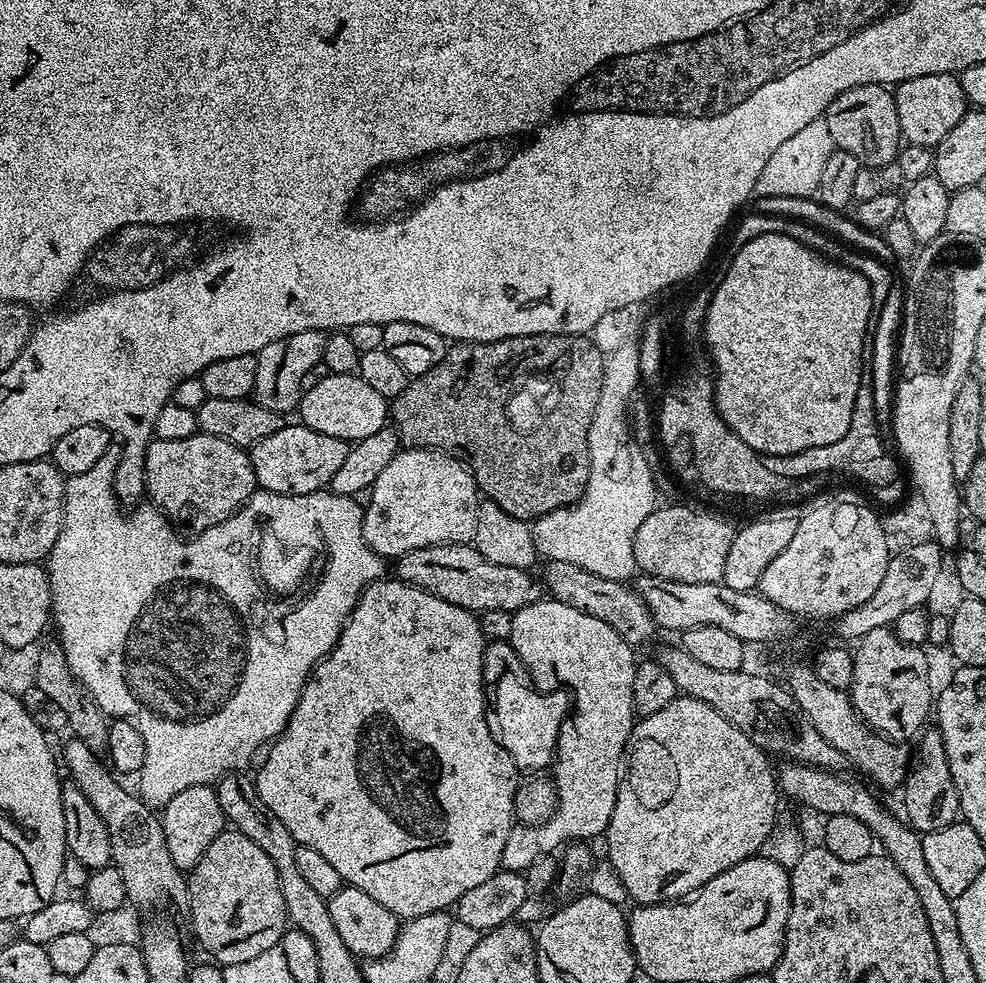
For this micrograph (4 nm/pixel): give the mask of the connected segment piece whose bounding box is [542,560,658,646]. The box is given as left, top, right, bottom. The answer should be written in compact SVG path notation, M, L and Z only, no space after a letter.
M548 560L545 565L542 584L551 599L566 606L574 606L574 610L582 610L590 614L590 618L606 622L610 630L617 632L626 643L633 646L646 643L655 632L658 632L658 625L652 619L644 600L636 592L635 587L629 586L625 581L598 578L598 574L590 574L590 570L582 570L582 566L570 566L570 562Z

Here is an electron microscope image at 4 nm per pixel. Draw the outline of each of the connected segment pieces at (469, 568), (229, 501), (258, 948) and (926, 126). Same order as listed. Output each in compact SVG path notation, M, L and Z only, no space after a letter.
M472 544L422 546L395 557L394 564L395 579L426 590L426 594L434 594L434 598L442 598L442 602L454 602L454 606L462 606L468 612L511 614L542 599L541 581L537 577L535 580L529 569L498 566Z
M197 431L195 436L177 438L175 442L153 438L146 450L144 490L147 499L152 499L149 501L173 525L189 528L189 533L204 532L210 526L226 522L247 504L257 488L251 455L237 444L226 442L226 438L214 438Z
M235 830L220 832L186 879L186 905L192 911L192 932L217 965L247 962L262 954L262 950L281 943L284 927L289 927L290 921L282 902L278 870L274 870L270 854L265 854L258 842L250 842L246 834Z
M951 72L922 74L922 78L910 78L895 85L894 95L901 137L909 144L931 149L935 149L942 142L942 138L946 138L946 134L950 134L950 130L954 130L954 126L958 126L958 122L962 122L964 115L970 111L959 79Z

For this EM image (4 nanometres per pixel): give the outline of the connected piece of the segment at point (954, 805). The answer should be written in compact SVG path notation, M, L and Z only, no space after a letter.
M932 726L921 731L918 736L920 749L914 752L914 763L904 777L902 793L904 792L903 819L908 827L923 834L942 830L942 826L950 826L961 819L960 795L956 789L954 778L950 774L950 762L946 758L946 746L942 742L939 728Z

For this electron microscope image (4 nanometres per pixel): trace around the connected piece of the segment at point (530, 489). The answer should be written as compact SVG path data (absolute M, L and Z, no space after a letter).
M587 335L578 336L511 336L501 340L487 340L486 342L456 342L449 347L442 362L434 366L434 370L426 370L426 374L413 376L408 381L406 390L398 394L398 398L391 401L390 420L396 433L400 436L401 445L409 448L434 448L449 456L456 457L465 468L471 472L476 480L476 487L484 492L489 501L497 504L506 514L525 522L535 521L556 508L567 508L575 505L580 495L586 490L590 478L590 450L588 449L588 435L590 422L594 418L594 410L598 406L598 394L602 394L602 374L604 373L605 353L600 353L596 344L588 341Z

